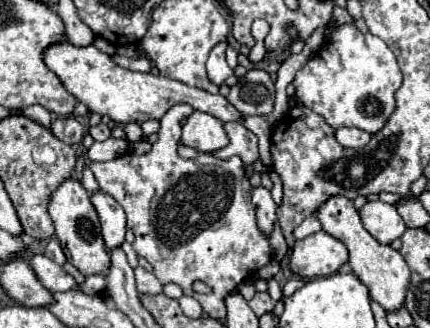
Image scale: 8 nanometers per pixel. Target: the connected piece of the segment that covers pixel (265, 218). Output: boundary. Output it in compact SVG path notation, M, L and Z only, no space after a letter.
M255 187L253 191L251 191L251 201L253 201L253 205L255 205L255 209L257 209L257 223L259 223L259 229L265 233L265 235L269 235L271 233L271 229L273 229L273 223L275 223L275 219L277 219L277 205L273 203L273 199L271 199L271 193L265 189L265 187Z

